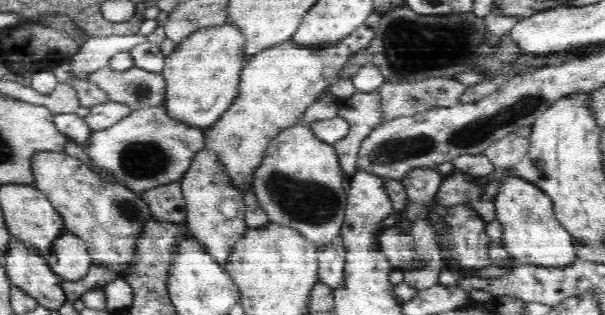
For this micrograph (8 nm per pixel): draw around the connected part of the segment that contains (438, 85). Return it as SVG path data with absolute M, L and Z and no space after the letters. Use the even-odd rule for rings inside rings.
M443 77L425 79L425 81L392 82L389 80L383 82L383 85L380 85L377 89L381 94L381 110L383 110L383 117L381 117L379 124L396 117L412 116L433 108L446 108L459 104L459 96L468 87L469 85L460 83L460 81Z

